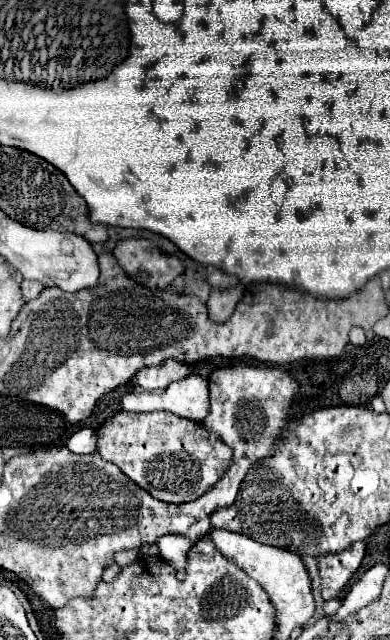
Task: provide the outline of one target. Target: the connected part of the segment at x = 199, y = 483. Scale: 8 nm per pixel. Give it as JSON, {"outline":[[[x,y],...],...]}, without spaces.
{"outline":[[[120,410],[97,430],[97,451],[113,461],[151,497],[165,503],[189,503],[205,495],[207,489],[225,475],[233,451],[219,435],[207,431],[201,423],[177,417],[169,411],[131,413]]]}

